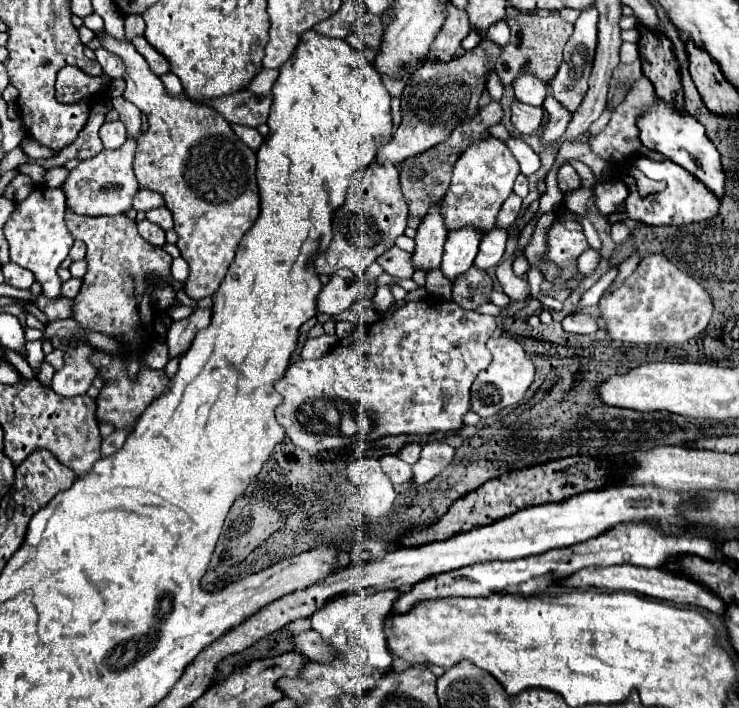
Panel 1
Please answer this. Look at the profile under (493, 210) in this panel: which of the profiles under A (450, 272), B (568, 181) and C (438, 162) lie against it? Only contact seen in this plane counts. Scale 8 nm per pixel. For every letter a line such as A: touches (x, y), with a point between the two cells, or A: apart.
A: touches (468, 226)
B: apart
C: touches (456, 161)

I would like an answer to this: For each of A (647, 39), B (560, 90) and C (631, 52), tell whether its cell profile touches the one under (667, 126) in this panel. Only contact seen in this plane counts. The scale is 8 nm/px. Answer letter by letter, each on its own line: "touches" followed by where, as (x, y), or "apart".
A: touches (670, 105)
B: apart
C: apart

